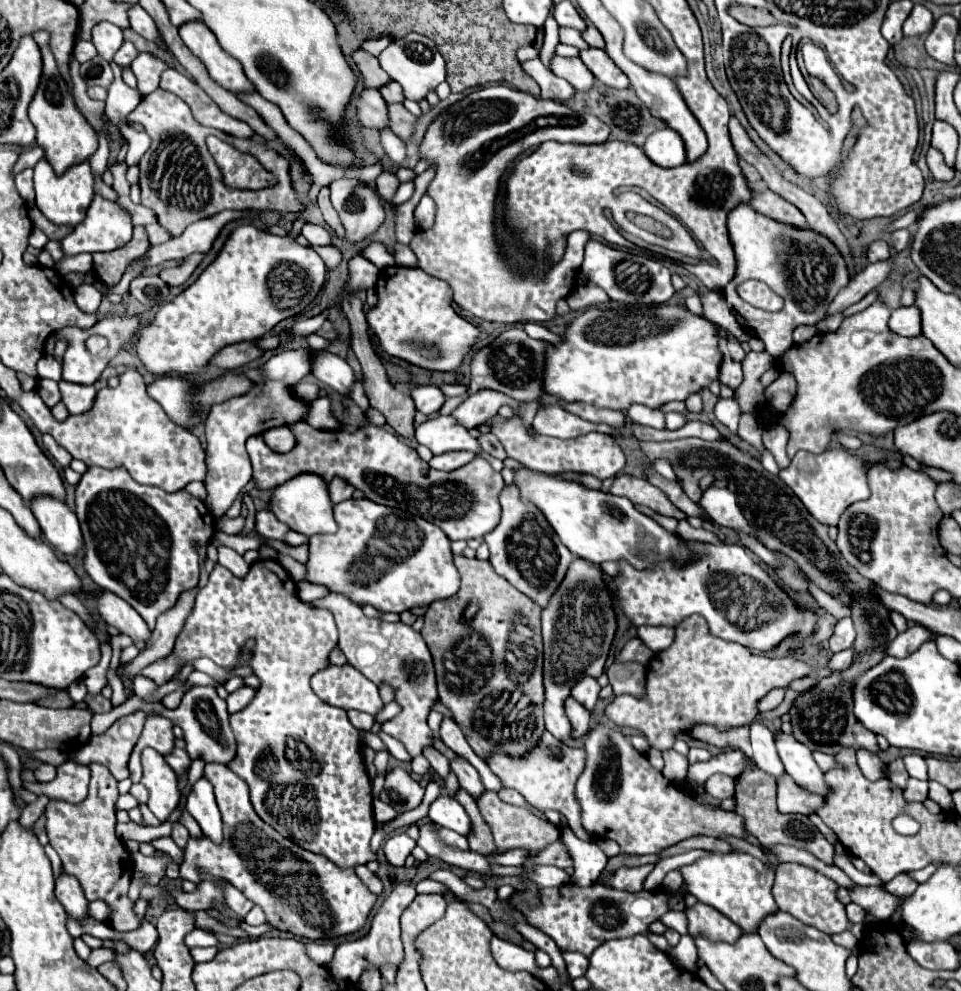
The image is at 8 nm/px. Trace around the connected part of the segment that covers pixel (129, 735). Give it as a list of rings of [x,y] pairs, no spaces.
[[[134,711],[120,717],[104,735],[94,735],[90,743],[72,755],[80,765],[100,763],[110,769],[110,773],[122,781],[128,777],[128,757],[142,733],[146,713]]]

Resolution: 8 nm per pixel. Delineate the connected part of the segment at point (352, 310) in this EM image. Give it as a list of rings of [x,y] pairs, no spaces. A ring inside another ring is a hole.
[[[346,295],[340,305],[342,305],[344,315],[346,315],[348,321],[350,321],[350,329],[352,329],[352,343],[350,343],[350,345],[352,345],[352,349],[354,349],[360,365],[362,365],[362,373],[364,373],[364,381],[366,381],[366,383],[364,383],[364,391],[366,391],[366,395],[368,395],[370,405],[372,405],[374,409],[378,409],[378,411],[386,417],[386,423],[388,423],[398,435],[402,435],[402,437],[406,437],[406,439],[414,439],[414,411],[416,411],[416,409],[414,409],[414,401],[412,401],[410,395],[396,391],[396,389],[388,383],[386,371],[384,371],[380,359],[376,357],[372,345],[370,345],[368,323],[366,323],[366,319],[364,319],[362,301],[360,301],[356,295]]]

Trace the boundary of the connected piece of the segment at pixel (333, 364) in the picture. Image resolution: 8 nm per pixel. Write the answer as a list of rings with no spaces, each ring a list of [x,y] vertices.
[[[312,351],[310,367],[312,367],[312,375],[320,383],[328,385],[330,389],[334,389],[342,395],[348,395],[350,385],[354,383],[354,371],[342,357],[334,355],[330,351]]]

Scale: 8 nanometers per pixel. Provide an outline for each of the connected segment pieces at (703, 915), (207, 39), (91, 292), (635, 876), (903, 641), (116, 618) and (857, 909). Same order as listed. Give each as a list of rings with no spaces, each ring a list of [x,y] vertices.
[[[696,903],[694,907],[686,909],[686,915],[688,915],[688,933],[692,937],[736,943],[738,937],[742,935],[742,929],[736,923],[732,923],[728,917],[724,917],[710,905]]]
[[[186,23],[180,27],[180,37],[184,45],[204,63],[208,75],[226,91],[230,93],[254,93],[256,89],[246,79],[240,63],[234,57],[224,55],[222,47],[218,45],[216,35],[202,23]]]
[[[80,285],[80,295],[74,295],[74,299],[84,313],[96,313],[100,307],[100,291],[94,285]]]
[[[640,865],[640,867],[620,867],[614,873],[602,871],[598,877],[598,883],[606,883],[624,891],[640,891],[642,879],[654,869],[654,865]]]
[[[916,623],[916,625],[908,627],[904,633],[900,633],[900,635],[890,643],[888,655],[898,655],[898,657],[908,655],[910,651],[916,651],[924,641],[928,641],[928,639],[932,639],[932,637],[934,637],[934,633],[932,633],[930,629],[926,629],[926,627],[922,627],[920,623]]]
[[[102,591],[102,595],[98,597],[98,611],[104,617],[104,621],[116,629],[120,629],[120,633],[132,637],[134,643],[148,643],[152,637],[150,627],[144,623],[144,619],[118,595],[110,593],[110,591]]]
[[[850,902],[845,906],[847,917],[851,923],[864,923],[866,912],[859,905]]]

